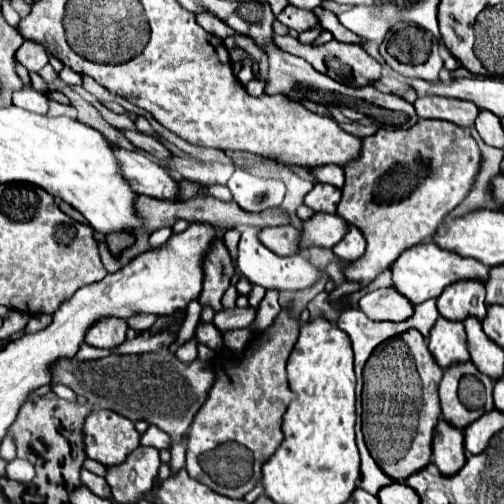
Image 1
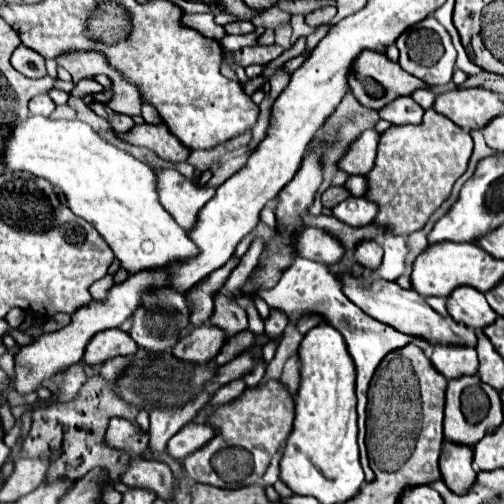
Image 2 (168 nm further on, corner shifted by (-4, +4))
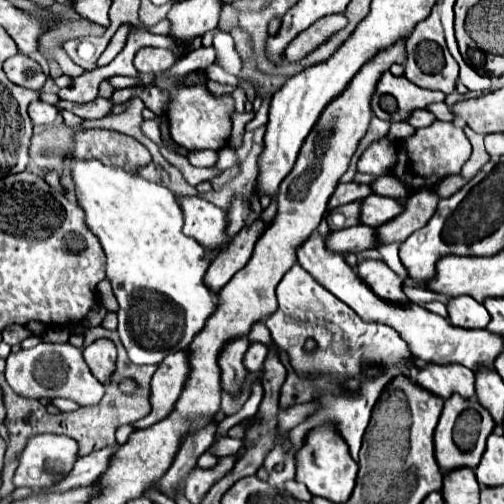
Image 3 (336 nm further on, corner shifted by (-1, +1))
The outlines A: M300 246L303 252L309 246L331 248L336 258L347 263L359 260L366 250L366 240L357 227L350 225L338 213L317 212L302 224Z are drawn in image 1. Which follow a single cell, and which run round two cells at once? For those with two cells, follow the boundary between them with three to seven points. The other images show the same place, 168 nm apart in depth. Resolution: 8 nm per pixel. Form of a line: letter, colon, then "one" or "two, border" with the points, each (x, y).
A: two, border (349, 224), (343, 237), (331, 248)

